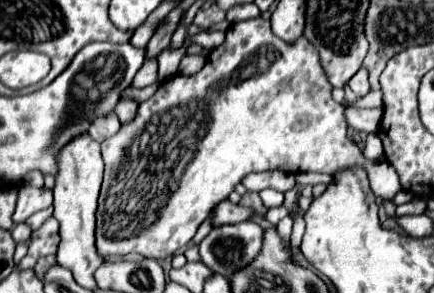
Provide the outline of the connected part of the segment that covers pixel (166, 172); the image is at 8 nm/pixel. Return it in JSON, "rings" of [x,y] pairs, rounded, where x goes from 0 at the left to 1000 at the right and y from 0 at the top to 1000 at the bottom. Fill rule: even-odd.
{"rings":[[[601,58],[532,85],[523,99],[523,126],[518,126],[514,154],[482,181],[477,215],[472,215],[472,229],[459,249],[449,249],[440,263],[403,256],[403,263],[376,276],[366,290],[366,304],[353,317],[353,331],[320,358],[311,406],[297,427],[283,427],[274,461],[260,461],[260,468],[251,468],[251,474],[242,474],[233,488],[233,529],[237,529],[237,549],[242,549],[242,611],[237,611],[237,638],[233,638],[233,666],[228,666],[224,802],[219,802],[224,809],[219,836],[224,836],[224,857],[228,857],[233,877],[247,877],[247,870],[293,870],[302,857],[325,863],[325,870],[348,877],[348,884],[380,884],[389,870],[403,870],[408,857],[417,857],[445,816],[445,802],[454,795],[459,768],[486,734],[486,713],[500,693],[518,686],[528,672],[532,645],[541,645],[541,631],[551,631],[565,597],[592,590],[592,584],[643,577],[643,584],[661,584],[661,590],[726,584],[726,590],[772,597],[772,584],[800,584],[809,570],[836,570],[846,584],[846,604],[850,604],[850,625],[855,625],[855,652],[869,672],[901,686],[906,666],[919,652],[919,597],[910,597],[906,570],[892,549],[869,556],[869,549],[855,549],[855,543],[836,543],[836,515],[813,481],[800,474],[795,365],[763,338],[763,290],[758,290],[740,222],[735,222],[730,167],[703,126],[694,126],[680,154],[652,147],[643,126],[629,119],[620,72],[611,72]],[[422,543],[440,543],[440,549],[431,549],[431,570],[417,563],[422,570],[417,577],[417,604],[408,604],[408,618],[403,618],[403,590],[399,590],[399,611],[394,611],[394,570],[399,570],[399,556],[422,556]]]}

